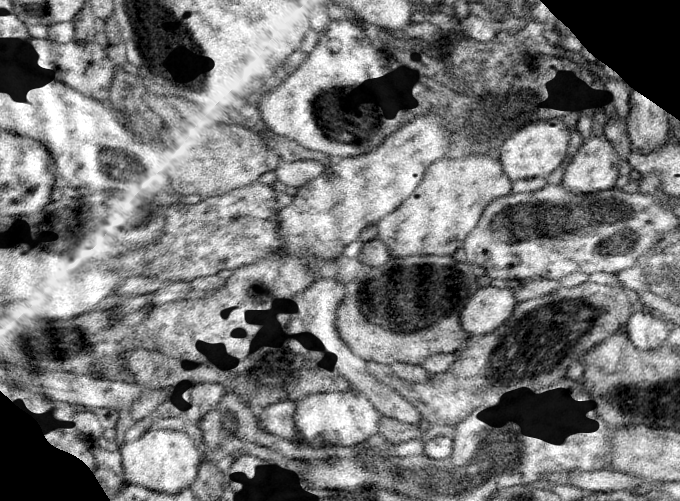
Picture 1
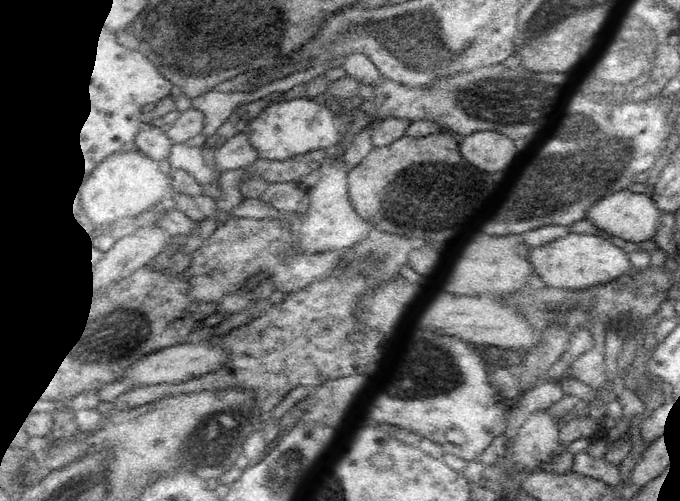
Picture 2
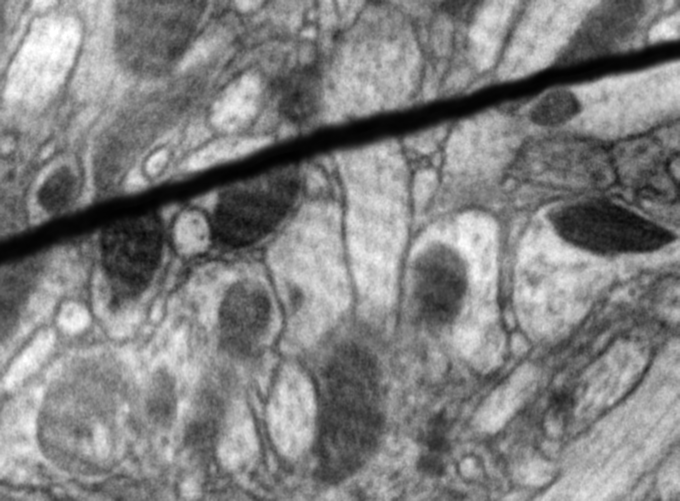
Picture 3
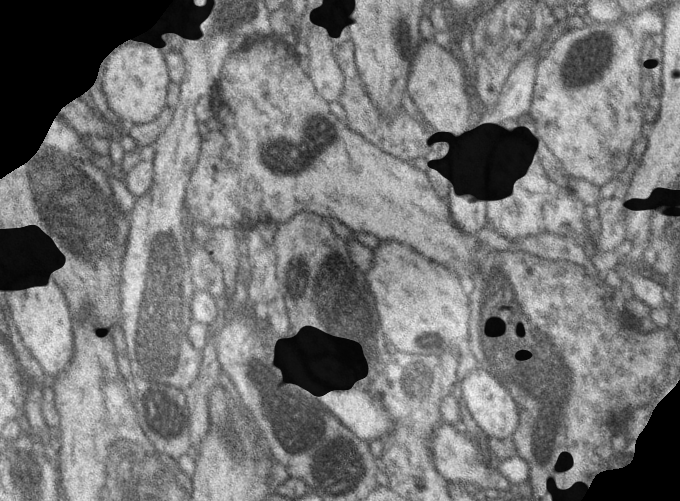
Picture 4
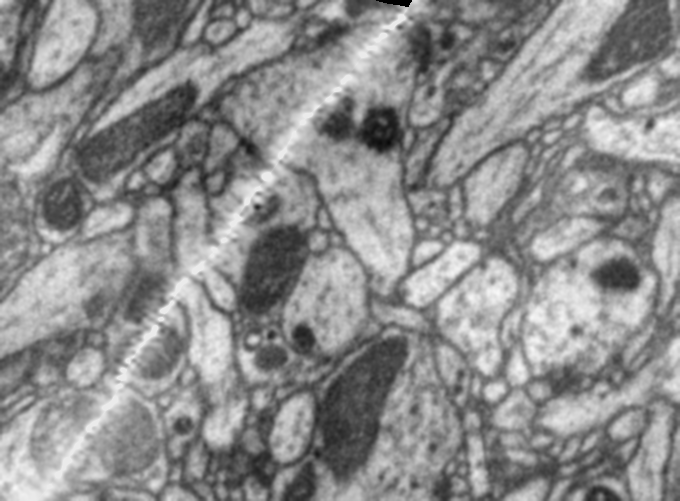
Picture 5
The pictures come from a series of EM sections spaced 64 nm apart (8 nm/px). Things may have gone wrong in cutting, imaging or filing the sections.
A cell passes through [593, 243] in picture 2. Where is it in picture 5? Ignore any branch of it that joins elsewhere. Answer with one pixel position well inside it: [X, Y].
[293, 427]

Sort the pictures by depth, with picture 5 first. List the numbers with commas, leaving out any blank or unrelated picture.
5, 4, 3, 1, 2

